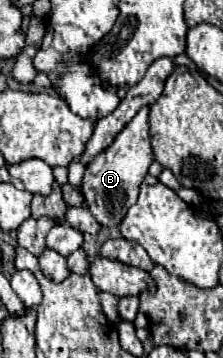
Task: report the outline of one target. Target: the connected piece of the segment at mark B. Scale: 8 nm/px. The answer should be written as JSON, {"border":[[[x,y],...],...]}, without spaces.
{"border":[[[143,107],[115,137],[115,141],[105,151],[95,155],[95,159],[85,167],[85,175],[81,183],[85,203],[103,227],[115,227],[123,221],[123,215],[127,215],[129,207],[139,197],[139,185],[145,179],[149,165],[155,161],[151,151],[147,113],[149,113],[149,107]]]}

